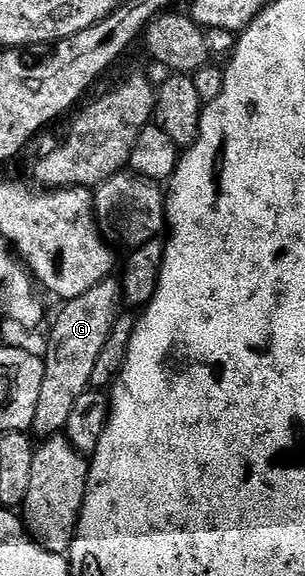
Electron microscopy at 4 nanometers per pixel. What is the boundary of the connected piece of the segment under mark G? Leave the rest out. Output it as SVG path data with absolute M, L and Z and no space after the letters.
M113 277L79 295L77 299L66 302L58 313L49 333L47 353L44 352L43 377L40 398L34 411L34 423L31 431L46 439L56 436L66 428L69 411L73 409L76 399L90 388L94 364L101 349L108 341L117 319L116 305L121 299L120 282Z

